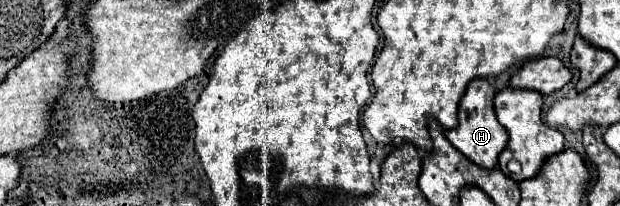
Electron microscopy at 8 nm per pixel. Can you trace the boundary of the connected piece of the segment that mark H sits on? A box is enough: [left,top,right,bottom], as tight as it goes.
[445,79,507,169]

